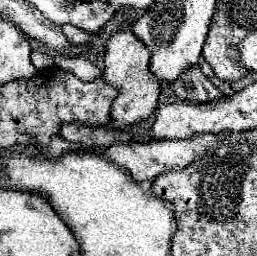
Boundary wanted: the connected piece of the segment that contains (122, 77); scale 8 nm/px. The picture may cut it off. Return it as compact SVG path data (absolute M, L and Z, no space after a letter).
M126 24L122 26L116 34L110 36L104 52L104 80L112 84L114 88L120 88L120 94L116 96L112 104L112 124L108 128L112 130L122 130L130 128L132 124L138 124L140 120L148 118L158 102L160 96L160 82L150 70L150 50L146 44L132 32L132 26Z

